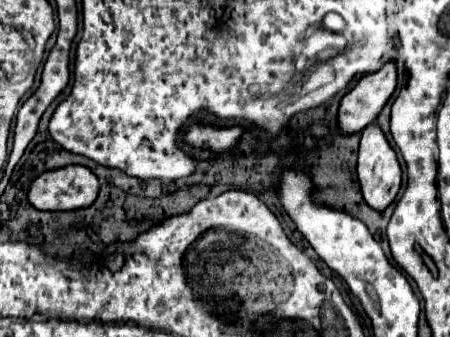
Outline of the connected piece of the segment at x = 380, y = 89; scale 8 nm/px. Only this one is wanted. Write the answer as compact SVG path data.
M391 60L373 74L359 78L355 88L347 92L339 106L339 128L347 134L361 132L373 124L385 102L397 88L397 64Z

